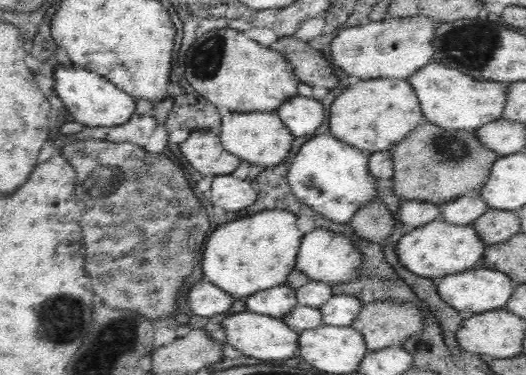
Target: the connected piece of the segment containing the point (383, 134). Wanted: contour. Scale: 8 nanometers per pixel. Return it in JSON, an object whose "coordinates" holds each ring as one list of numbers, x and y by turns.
{"coordinates":[[375,78,359,80,359,84,345,88,345,92,340,92,332,100,324,130,369,157,375,152,390,151,395,144,407,138,417,124,425,122,423,118,420,102,417,102,417,96,407,80]]}

